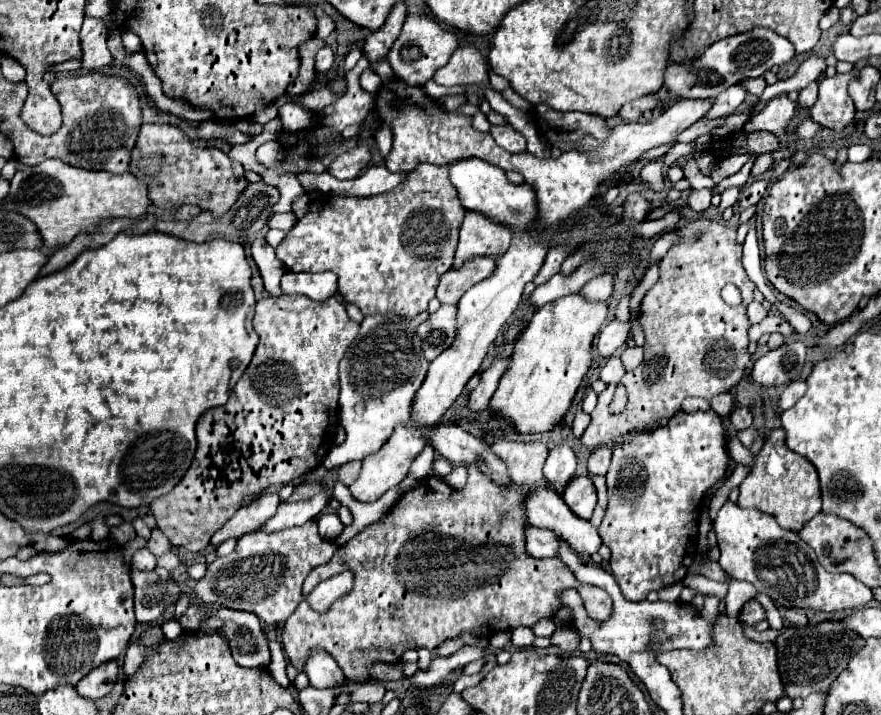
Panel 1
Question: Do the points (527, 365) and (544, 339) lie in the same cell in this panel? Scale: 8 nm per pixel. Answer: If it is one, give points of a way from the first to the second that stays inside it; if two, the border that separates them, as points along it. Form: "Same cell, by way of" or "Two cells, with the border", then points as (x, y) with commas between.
Same cell, by way of (541, 353)

